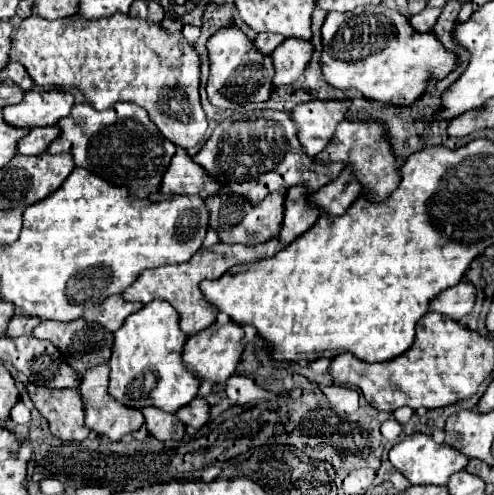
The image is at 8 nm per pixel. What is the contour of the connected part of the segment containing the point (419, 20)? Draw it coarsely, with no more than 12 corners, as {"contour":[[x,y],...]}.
{"contour":[[424,8],[410,18],[414,30],[428,32],[442,8]]}

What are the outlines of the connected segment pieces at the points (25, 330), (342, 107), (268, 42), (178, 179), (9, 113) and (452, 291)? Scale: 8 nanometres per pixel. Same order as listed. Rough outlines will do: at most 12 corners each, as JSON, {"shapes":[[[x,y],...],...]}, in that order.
{"shapes":[[[14,316],[6,336],[28,336],[40,324],[36,316]],[[312,100],[290,116],[308,156],[326,148],[350,100]],[[272,32],[258,34],[254,46],[272,54],[284,42],[284,36]],[[178,148],[160,190],[216,194],[220,184]],[[28,90],[4,108],[16,128],[54,126],[68,116],[70,92]],[[468,280],[444,290],[430,310],[452,320],[470,314],[476,288]]]}

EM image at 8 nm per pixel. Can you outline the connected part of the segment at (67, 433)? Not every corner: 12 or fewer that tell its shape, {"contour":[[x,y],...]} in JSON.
{"contour":[[28,384],[50,432],[80,442],[84,424],[80,390],[52,390]]}

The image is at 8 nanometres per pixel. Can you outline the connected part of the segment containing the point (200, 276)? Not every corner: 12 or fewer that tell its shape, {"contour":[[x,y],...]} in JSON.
{"contour":[[280,240],[200,248],[188,262],[144,270],[124,300],[170,302],[192,336],[216,320],[200,282],[270,258]]}

